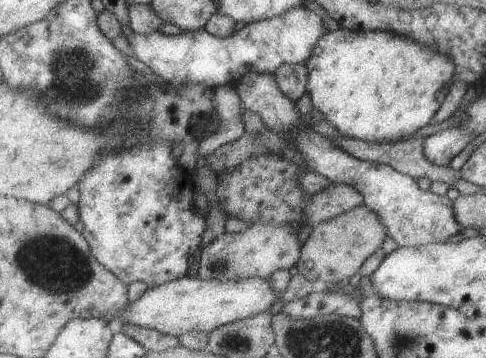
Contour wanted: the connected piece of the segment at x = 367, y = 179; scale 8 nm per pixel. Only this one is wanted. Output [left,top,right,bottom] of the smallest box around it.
[235,66,463,248]

